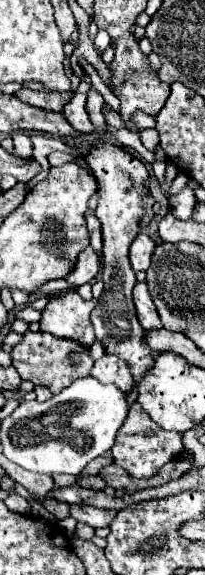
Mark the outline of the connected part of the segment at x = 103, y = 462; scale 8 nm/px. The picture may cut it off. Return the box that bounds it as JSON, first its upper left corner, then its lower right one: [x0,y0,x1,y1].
[79,456,114,479]

